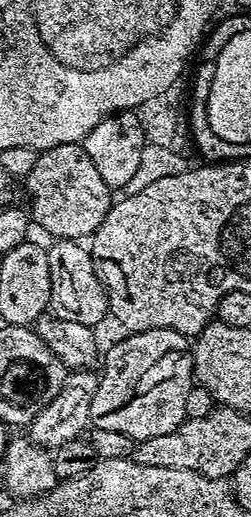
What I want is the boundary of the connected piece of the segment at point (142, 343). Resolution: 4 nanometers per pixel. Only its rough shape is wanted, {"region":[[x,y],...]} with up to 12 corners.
{"region":[[171,329],[135,331],[104,352],[91,413],[127,408],[145,375],[190,355]]}

